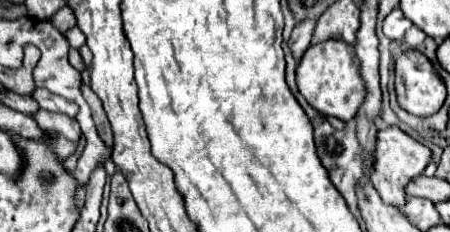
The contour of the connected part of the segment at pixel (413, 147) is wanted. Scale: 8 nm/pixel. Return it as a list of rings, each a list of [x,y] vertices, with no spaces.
[[[388,127],[384,131],[378,131],[378,137],[376,137],[376,151],[374,151],[374,163],[370,169],[370,181],[380,193],[380,197],[384,199],[384,203],[396,205],[402,209],[406,203],[404,187],[412,177],[420,175],[426,169],[428,161],[430,161],[430,149],[426,145],[414,141],[398,127]]]

